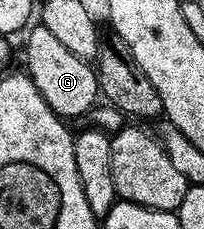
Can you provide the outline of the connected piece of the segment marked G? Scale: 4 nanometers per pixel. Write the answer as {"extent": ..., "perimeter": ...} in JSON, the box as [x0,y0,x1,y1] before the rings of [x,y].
{"extent":[24,23,100,119],"perimeter":[[[38,23],[35,24],[35,29],[32,29],[25,34],[27,37],[24,69],[30,74],[32,83],[36,83],[36,91],[40,91],[44,103],[48,103],[48,107],[52,107],[52,111],[56,111],[58,117],[63,119],[85,118],[100,101],[98,74],[95,66],[91,62],[80,59],[80,55],[72,55],[68,47],[62,46],[48,32],[48,27]]]}

